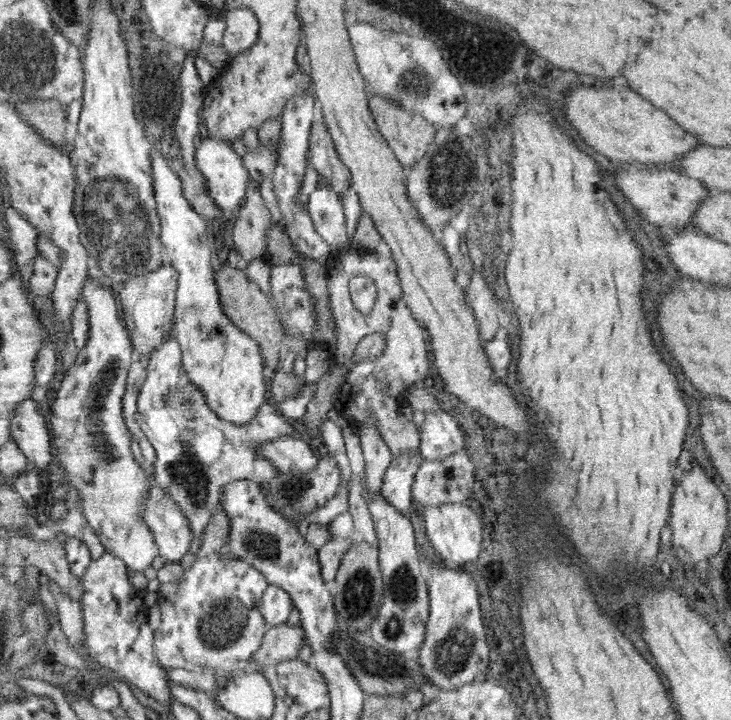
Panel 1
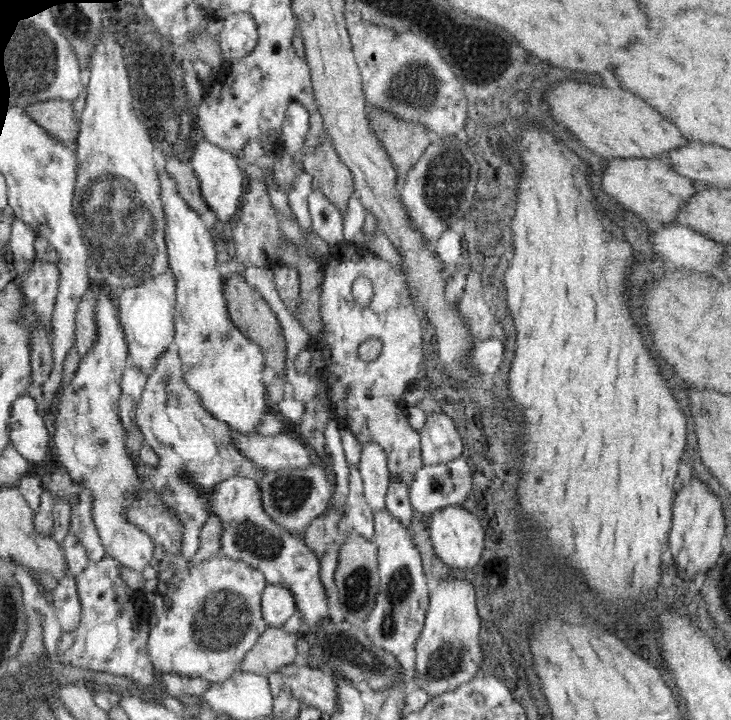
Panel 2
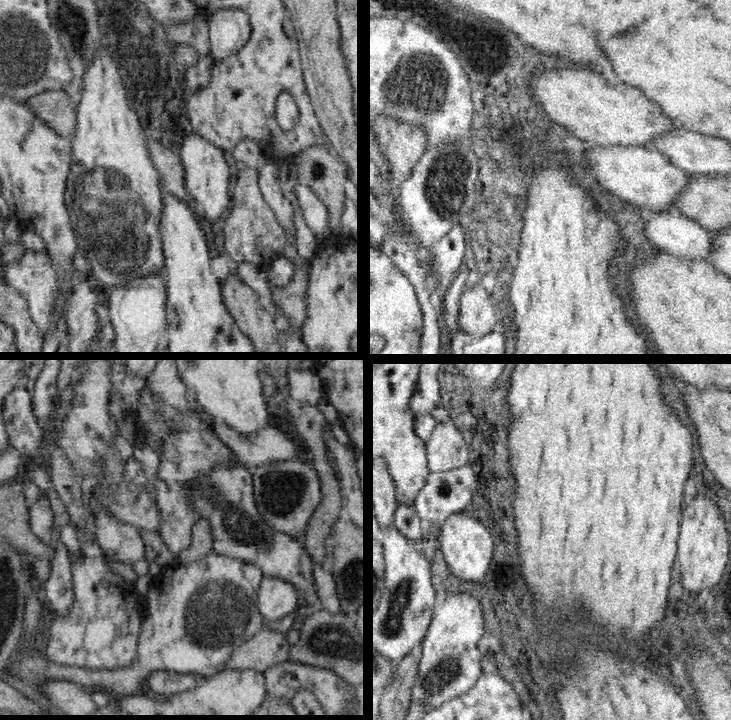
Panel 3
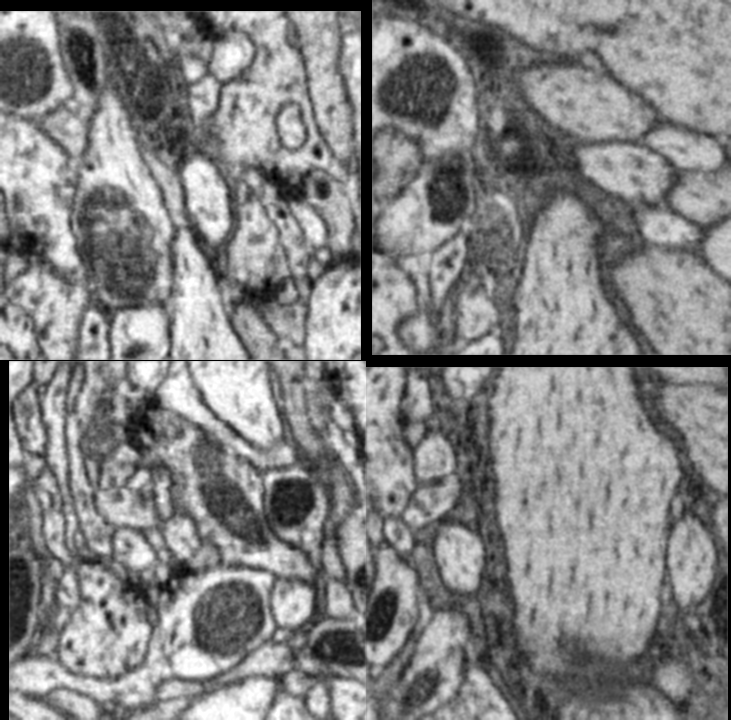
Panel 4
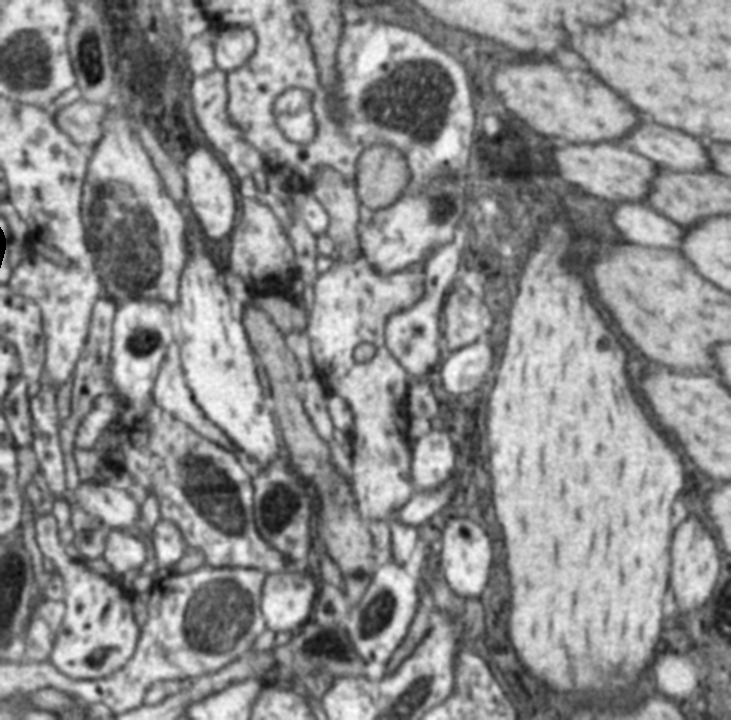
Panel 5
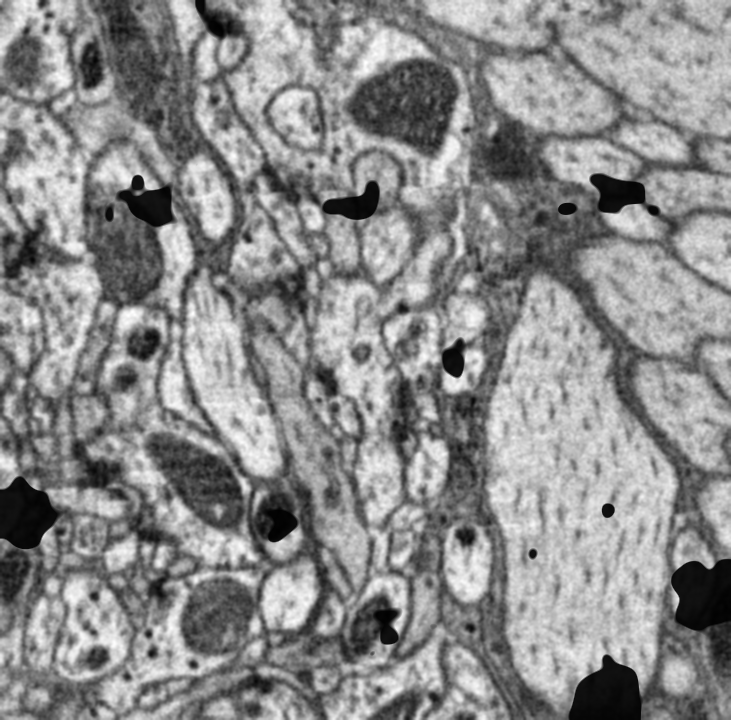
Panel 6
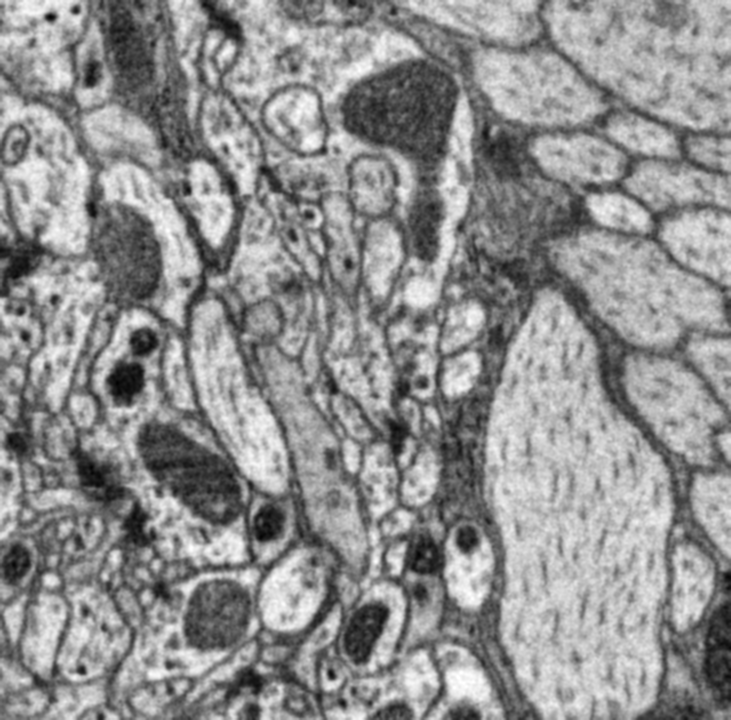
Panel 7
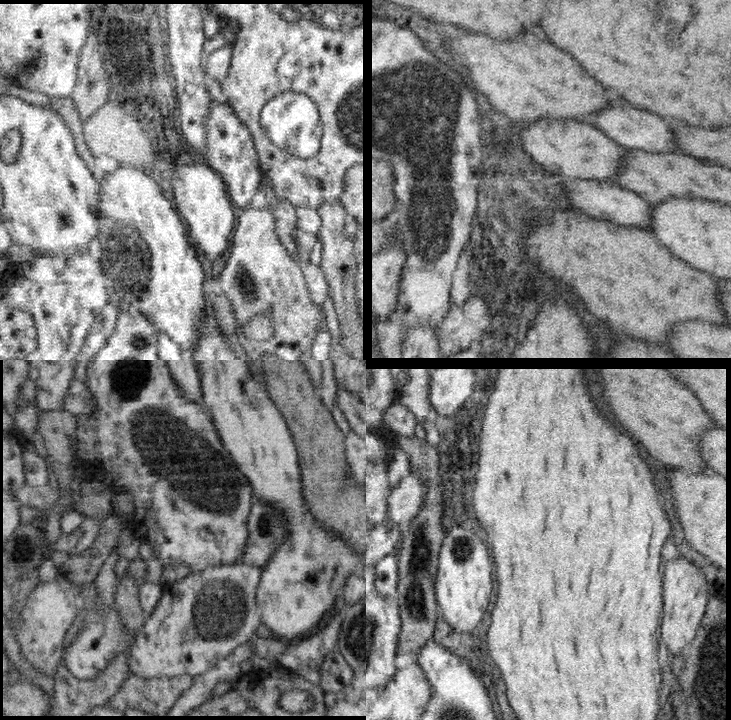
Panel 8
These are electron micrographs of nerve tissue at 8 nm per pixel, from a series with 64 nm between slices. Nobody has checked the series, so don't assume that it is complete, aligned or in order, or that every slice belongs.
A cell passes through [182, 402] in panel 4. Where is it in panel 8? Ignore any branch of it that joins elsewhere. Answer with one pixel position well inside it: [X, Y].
[182, 365]

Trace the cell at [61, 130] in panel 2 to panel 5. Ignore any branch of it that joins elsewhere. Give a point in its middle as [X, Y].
[83, 120]

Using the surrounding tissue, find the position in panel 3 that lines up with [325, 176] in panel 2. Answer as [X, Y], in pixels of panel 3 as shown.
[316, 167]

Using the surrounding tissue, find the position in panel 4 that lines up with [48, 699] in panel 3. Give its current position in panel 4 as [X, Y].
[60, 705]

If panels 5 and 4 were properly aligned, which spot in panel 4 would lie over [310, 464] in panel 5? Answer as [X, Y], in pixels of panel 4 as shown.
[319, 464]

